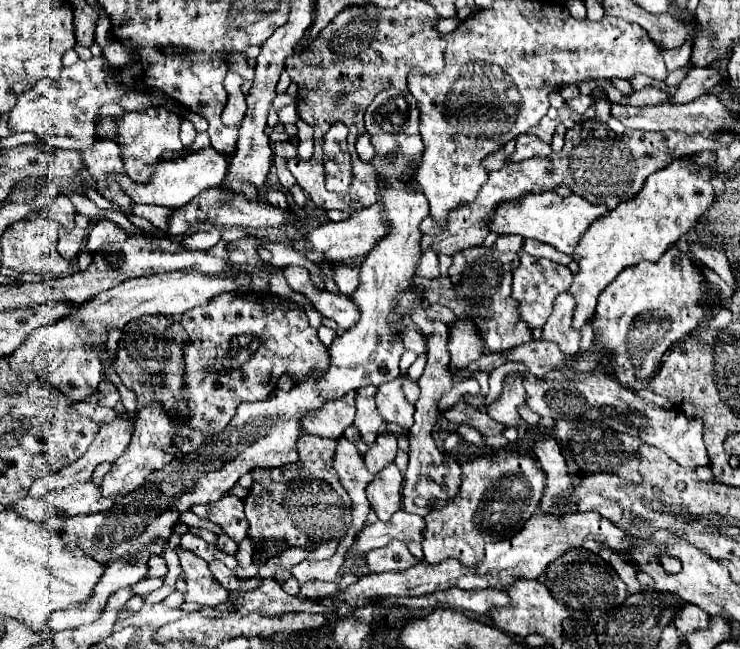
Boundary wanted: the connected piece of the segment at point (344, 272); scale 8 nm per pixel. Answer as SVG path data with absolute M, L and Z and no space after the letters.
M338 265L334 269L334 281L340 289L340 293L344 295L352 295L360 283L358 279L358 267L350 267L350 265Z

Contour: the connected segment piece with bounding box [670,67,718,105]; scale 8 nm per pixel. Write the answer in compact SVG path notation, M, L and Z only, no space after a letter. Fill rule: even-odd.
M694 67L688 77L678 85L678 91L670 97L672 105L684 105L700 95L706 95L718 83L718 73L714 69Z

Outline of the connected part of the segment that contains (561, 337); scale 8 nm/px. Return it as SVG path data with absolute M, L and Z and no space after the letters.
M568 293L556 299L556 307L542 327L542 339L556 343L564 355L576 355L580 351L580 331L572 331L572 297Z

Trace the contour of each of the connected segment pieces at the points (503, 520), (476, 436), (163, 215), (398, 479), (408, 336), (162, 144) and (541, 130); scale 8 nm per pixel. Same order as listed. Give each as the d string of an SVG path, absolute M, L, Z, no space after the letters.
M498 449L492 453L472 455L462 465L460 491L436 511L430 511L424 521L422 549L426 561L436 565L444 559L460 559L464 565L474 567L484 559L484 545L516 535L524 523L538 511L544 495L544 471L536 459L520 449Z
M460 425L460 427L458 427L458 435L460 435L462 439L466 439L468 443L478 445L478 447L484 445L484 435L482 435L480 431L476 431L474 427L470 427L470 425Z
M132 205L132 213L140 215L144 219L148 219L156 229L160 229L162 233L166 233L166 223L168 223L168 215L170 209L166 207L156 207L156 205Z
M394 463L384 467L366 489L370 507L380 521L388 523L390 517L402 507L402 475Z
M406 329L406 331L402 331L402 337L404 337L404 347L406 347L406 349L416 351L418 355L426 353L426 347L424 347L424 337L422 337L416 329Z
M152 107L150 111L146 111L150 115L144 115L144 117L138 117L138 119L124 119L124 121L118 121L114 119L118 125L120 125L120 135L118 135L118 141L122 143L122 159L124 159L124 167L128 171L128 175L132 175L132 179L148 179L148 175L152 175L152 167L158 163L160 155L166 151L166 149L180 149L180 117L172 111L166 111L164 107Z
M542 119L542 125L534 131L534 135L538 135L542 141L546 141L546 143L550 143L552 141L552 137L554 137L554 133L556 133L556 125L558 125L558 121L552 121L552 119Z

